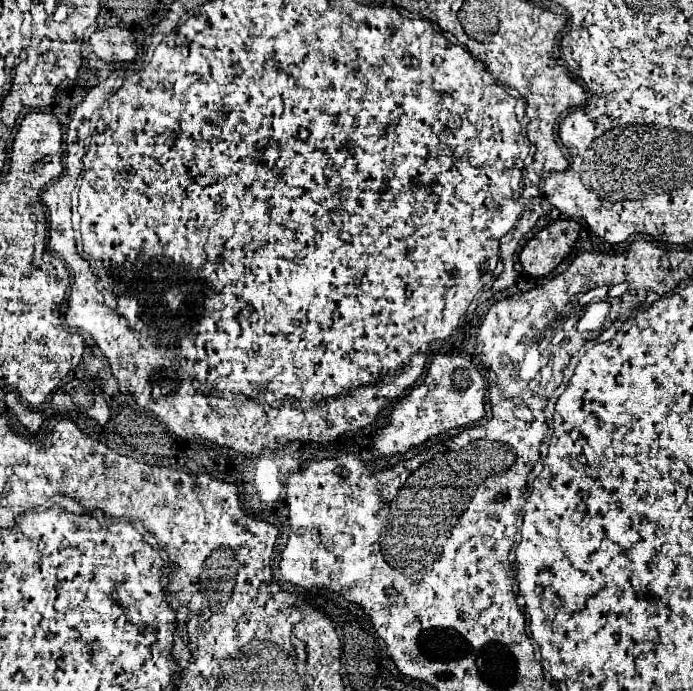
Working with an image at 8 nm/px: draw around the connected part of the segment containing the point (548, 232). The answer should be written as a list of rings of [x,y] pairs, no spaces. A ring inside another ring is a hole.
[[[556,220],[540,230],[520,252],[524,270],[534,276],[548,276],[562,258],[570,252],[580,232],[580,224],[574,220]]]

